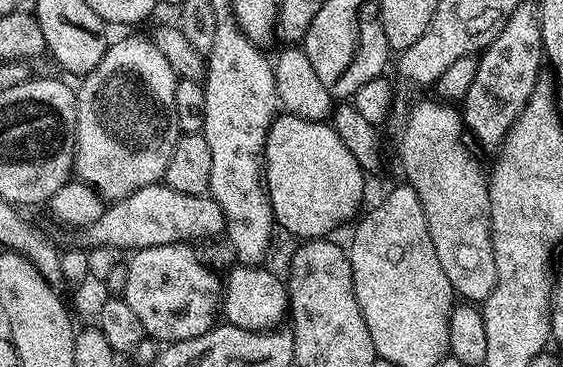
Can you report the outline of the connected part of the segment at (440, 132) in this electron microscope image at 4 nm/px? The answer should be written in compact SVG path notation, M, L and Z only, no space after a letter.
M431 102L418 104L404 127L404 137L400 141L400 167L406 175L405 182L418 193L438 263L442 266L446 279L450 281L453 292L467 302L483 303L497 284L488 179L480 169L479 161L468 152L468 147L464 144L466 128L461 112L455 106Z

